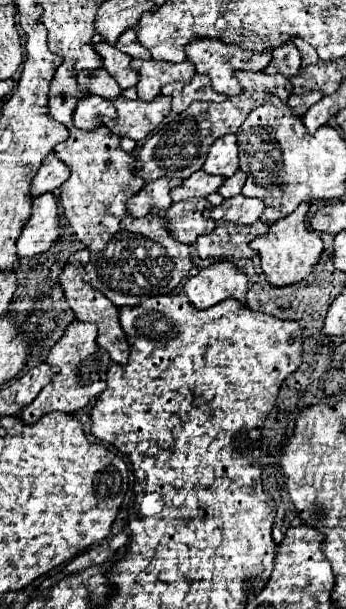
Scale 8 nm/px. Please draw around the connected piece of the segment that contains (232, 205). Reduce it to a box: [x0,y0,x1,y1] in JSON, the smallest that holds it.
[209,195,265,225]

